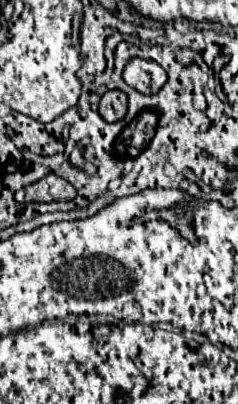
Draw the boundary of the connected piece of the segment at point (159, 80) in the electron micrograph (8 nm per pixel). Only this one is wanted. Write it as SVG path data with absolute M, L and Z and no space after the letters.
M132 58L122 72L122 78L128 86L134 90L150 96L156 94L164 84L166 84L166 72L160 64L154 60L144 60L144 58Z

